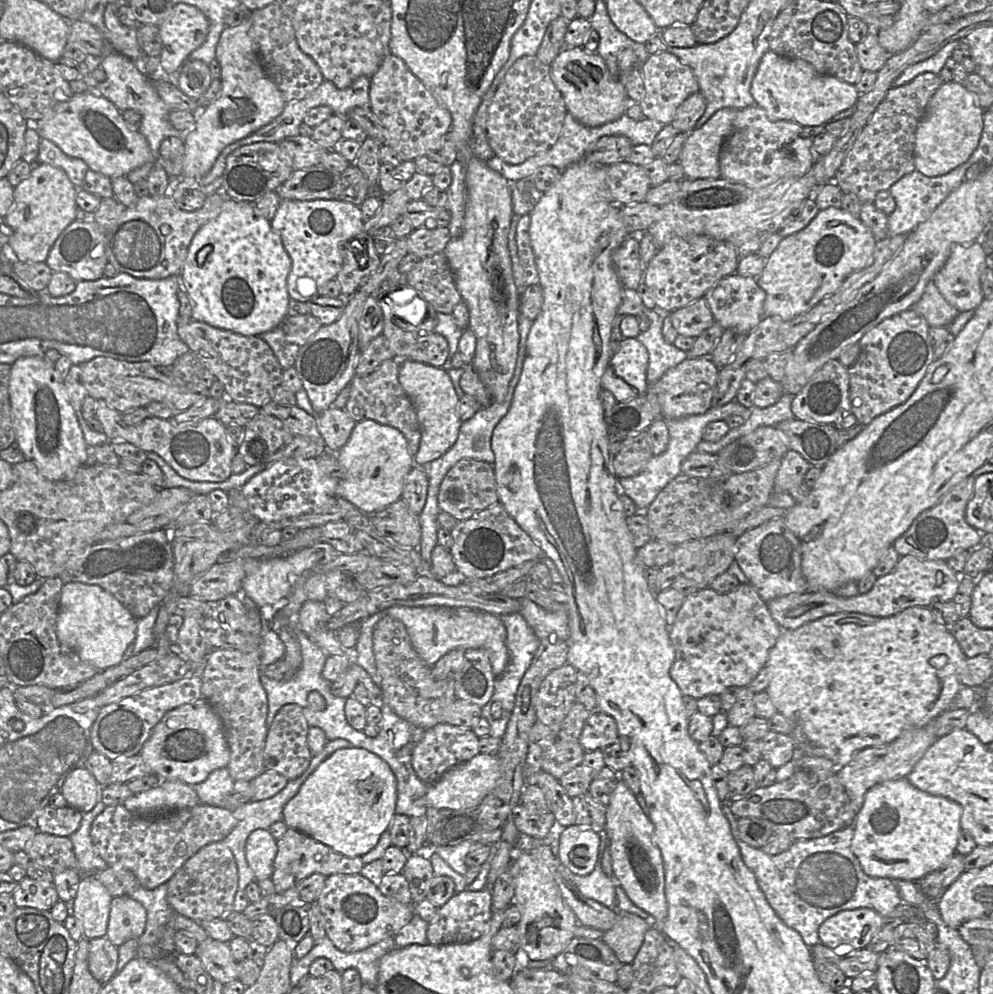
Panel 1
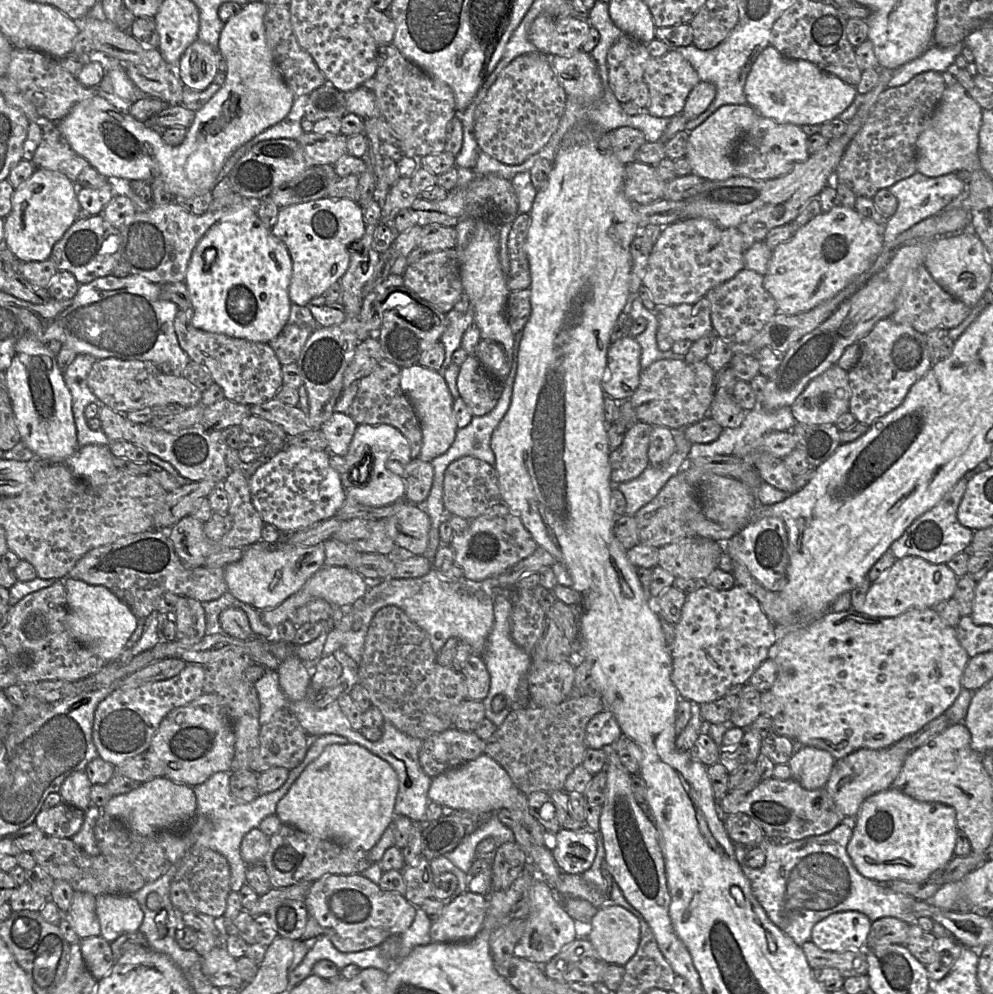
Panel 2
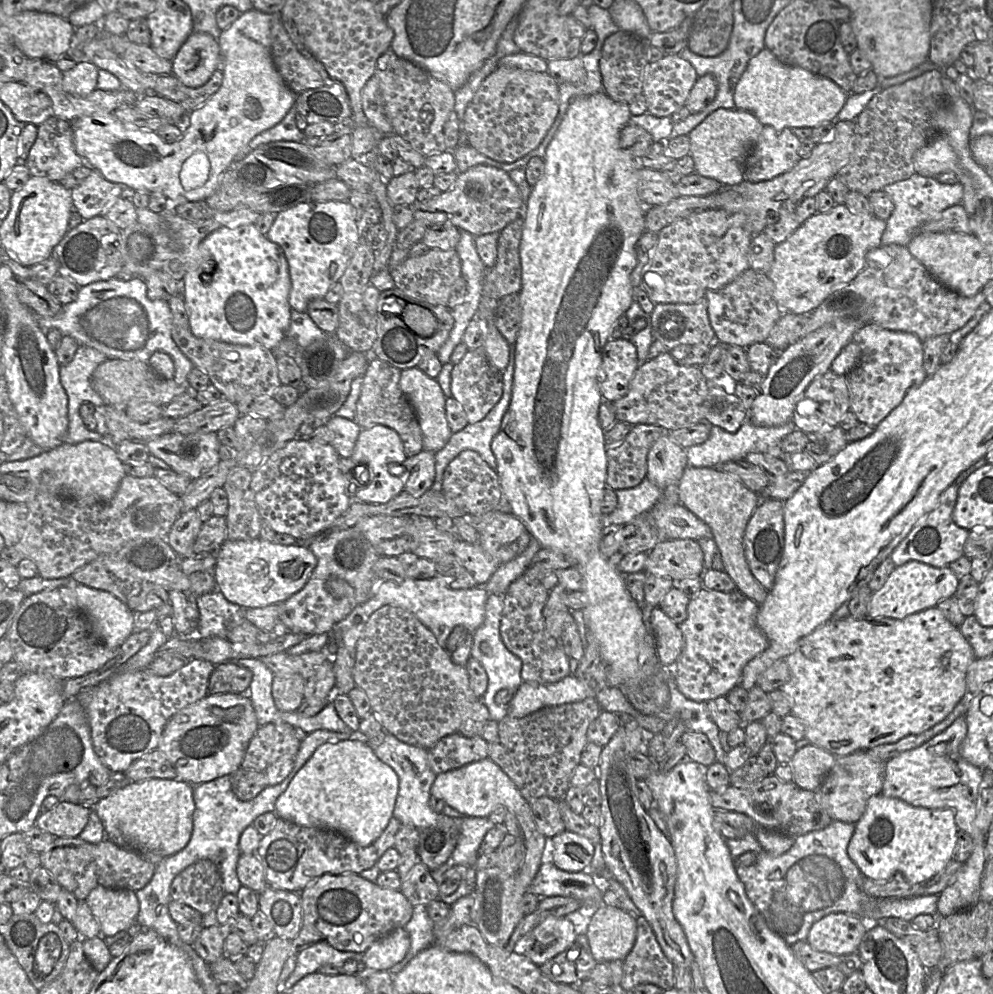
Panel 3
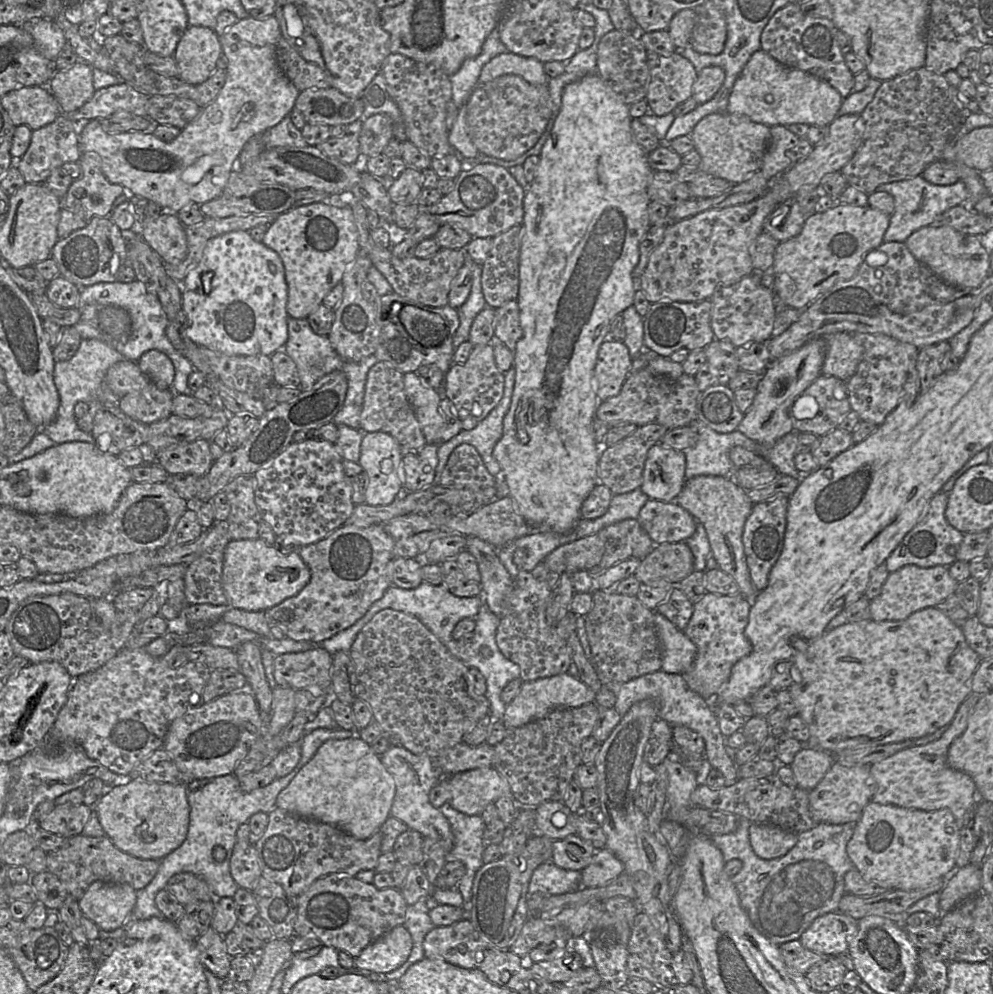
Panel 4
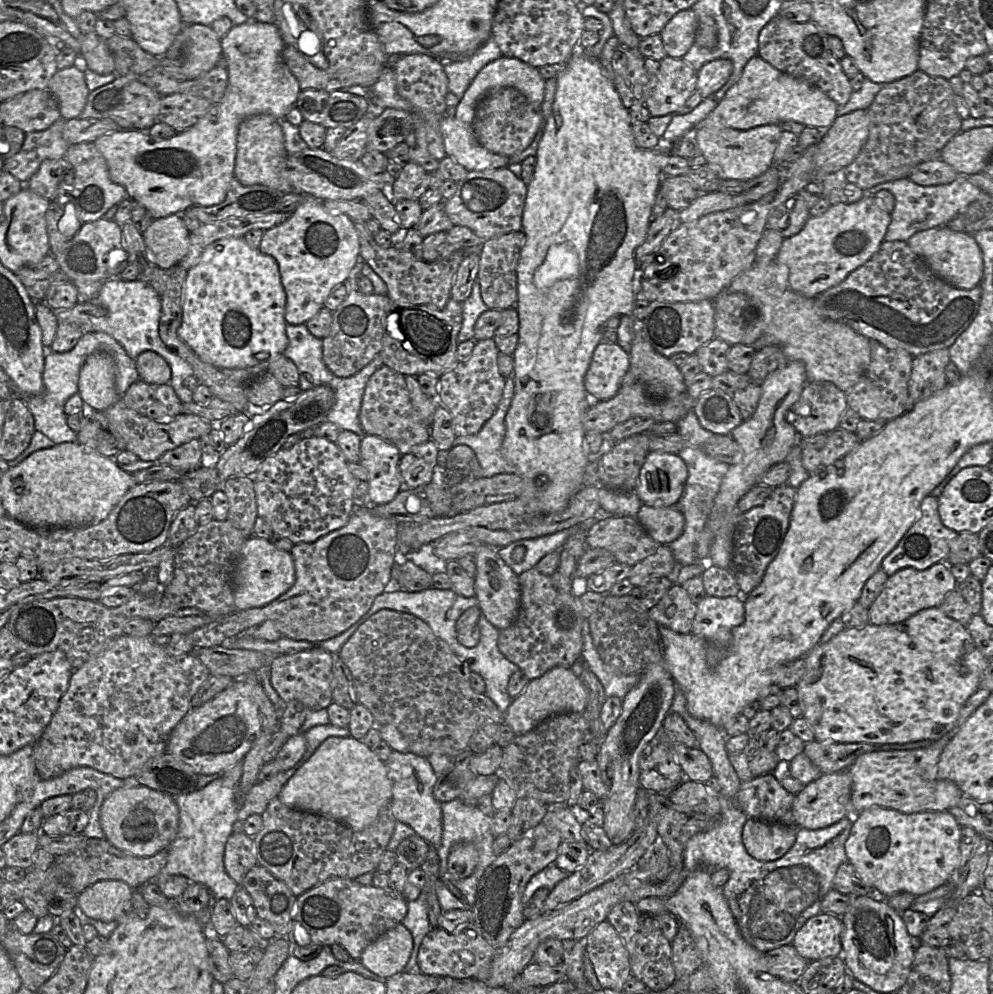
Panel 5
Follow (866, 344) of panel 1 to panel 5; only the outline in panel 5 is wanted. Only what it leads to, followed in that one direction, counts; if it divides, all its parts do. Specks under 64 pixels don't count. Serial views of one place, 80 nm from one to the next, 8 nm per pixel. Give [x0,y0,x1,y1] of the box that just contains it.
[847,341,914,421]

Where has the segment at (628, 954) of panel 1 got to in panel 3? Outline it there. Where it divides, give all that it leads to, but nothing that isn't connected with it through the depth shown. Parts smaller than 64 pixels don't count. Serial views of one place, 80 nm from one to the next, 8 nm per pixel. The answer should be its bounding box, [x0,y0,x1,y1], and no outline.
[586,904,636,961]

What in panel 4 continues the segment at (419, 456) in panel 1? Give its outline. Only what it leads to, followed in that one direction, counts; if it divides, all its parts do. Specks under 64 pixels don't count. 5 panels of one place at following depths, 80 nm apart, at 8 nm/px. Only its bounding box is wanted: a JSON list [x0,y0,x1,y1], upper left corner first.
[404,372,444,444]

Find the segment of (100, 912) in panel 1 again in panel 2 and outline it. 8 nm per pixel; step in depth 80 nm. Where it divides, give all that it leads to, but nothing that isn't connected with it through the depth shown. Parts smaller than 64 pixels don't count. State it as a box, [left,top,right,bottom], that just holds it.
[65,891,101,940]

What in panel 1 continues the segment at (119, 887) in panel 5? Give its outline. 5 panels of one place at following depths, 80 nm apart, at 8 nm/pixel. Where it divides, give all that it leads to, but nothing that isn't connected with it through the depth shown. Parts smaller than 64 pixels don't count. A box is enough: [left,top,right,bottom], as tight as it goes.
[105,895,146,947]

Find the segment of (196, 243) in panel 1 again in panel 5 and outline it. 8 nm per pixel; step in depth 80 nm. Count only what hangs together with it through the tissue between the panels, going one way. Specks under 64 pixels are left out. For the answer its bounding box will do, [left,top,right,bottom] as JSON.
[177,237,289,369]

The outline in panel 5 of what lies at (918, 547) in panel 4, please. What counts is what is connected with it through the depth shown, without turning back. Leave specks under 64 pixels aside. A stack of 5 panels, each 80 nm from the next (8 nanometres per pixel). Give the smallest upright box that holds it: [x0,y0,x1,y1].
[880,495,959,576]

